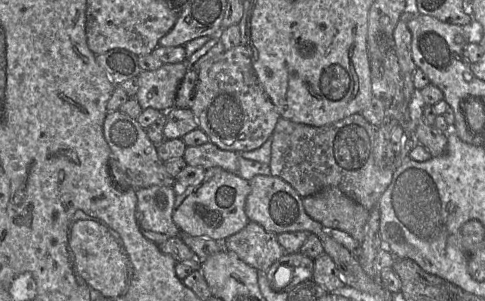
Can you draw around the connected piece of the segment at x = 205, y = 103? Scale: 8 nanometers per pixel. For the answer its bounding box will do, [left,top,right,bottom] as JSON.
[189,44,281,152]

